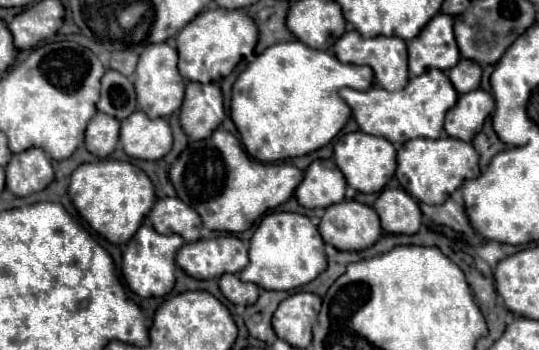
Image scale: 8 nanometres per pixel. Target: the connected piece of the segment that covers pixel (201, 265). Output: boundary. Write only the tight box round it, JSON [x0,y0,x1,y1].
[177,236,247,280]

